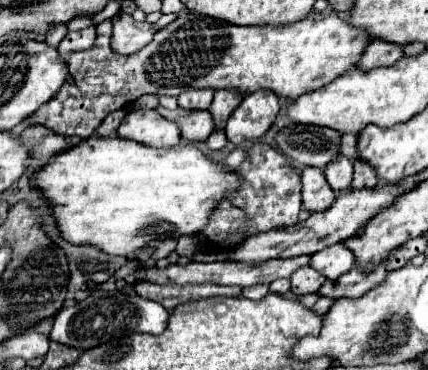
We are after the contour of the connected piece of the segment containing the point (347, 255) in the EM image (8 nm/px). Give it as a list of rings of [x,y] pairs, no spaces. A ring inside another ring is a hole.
[[[341,242],[341,244],[327,246],[325,250],[311,254],[311,266],[319,270],[323,276],[335,280],[347,270],[355,268],[357,262],[355,262],[355,254]]]

